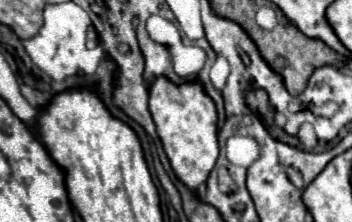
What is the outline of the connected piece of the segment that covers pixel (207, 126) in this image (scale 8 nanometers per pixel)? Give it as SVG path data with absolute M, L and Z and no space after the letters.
M156 78L150 86L148 108L174 174L190 190L198 190L208 180L218 158L218 114L214 102L204 94L198 82L176 86L166 78Z

